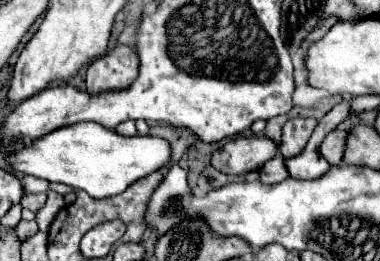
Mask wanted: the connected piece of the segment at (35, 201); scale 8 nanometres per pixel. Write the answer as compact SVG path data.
M32 193L32 195L24 195L24 199L20 201L20 205L22 207L26 207L26 209L30 209L30 211L40 211L42 207L44 207L44 203L46 203L46 193Z

